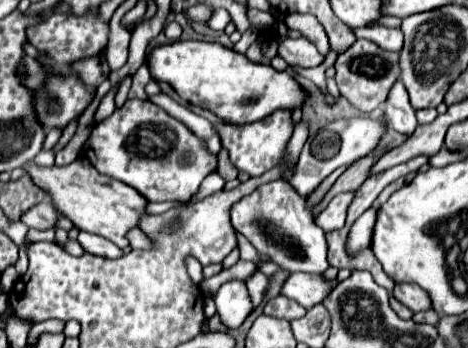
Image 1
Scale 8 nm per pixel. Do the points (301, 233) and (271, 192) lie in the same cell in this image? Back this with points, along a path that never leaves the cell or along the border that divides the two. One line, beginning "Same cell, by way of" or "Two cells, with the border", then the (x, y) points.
Same cell, by way of (290, 208)

